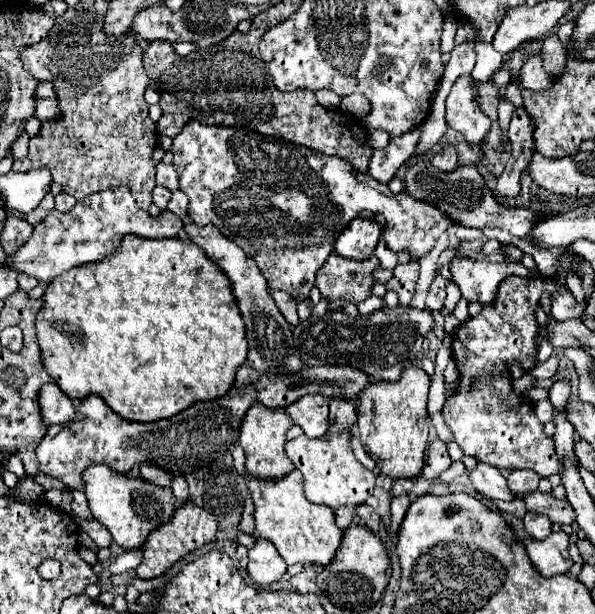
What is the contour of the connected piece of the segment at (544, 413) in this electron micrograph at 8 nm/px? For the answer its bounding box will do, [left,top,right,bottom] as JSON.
[532,401,552,423]

